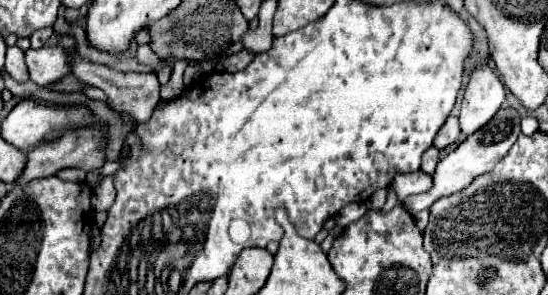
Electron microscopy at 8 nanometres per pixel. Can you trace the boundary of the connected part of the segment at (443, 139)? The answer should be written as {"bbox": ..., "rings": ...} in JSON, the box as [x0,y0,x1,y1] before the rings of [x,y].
{"bbox":[433,115,461,149],"rings":[[[449,115],[449,117],[447,117],[447,121],[445,121],[445,125],[443,125],[443,129],[437,133],[437,137],[435,137],[435,143],[433,143],[433,145],[435,145],[437,149],[445,149],[445,147],[449,147],[451,143],[455,143],[459,135],[461,135],[459,119],[457,119],[455,115]]]}

